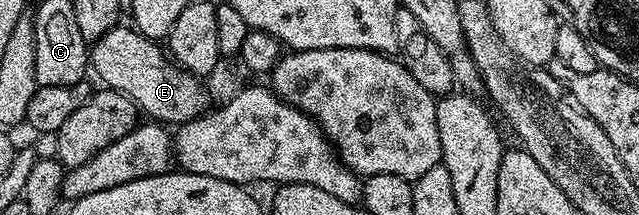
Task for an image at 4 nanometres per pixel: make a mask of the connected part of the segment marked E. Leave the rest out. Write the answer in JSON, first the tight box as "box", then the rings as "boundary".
{"box":[88,24,211,124],"boundary":[[[130,24],[113,26],[100,36],[88,50],[88,62],[98,73],[103,87],[120,92],[134,101],[147,119],[159,124],[191,122],[211,109],[210,94],[202,87],[203,79],[190,74],[173,61],[153,38],[145,38]]]}

